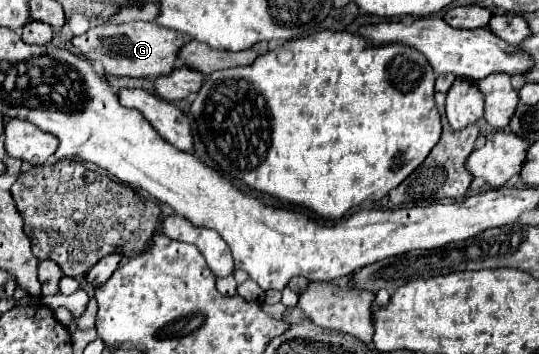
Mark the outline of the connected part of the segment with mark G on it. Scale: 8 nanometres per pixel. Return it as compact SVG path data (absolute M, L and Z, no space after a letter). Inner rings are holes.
M137 21L125 25L97 25L91 27L85 35L75 37L71 43L89 61L99 61L107 75L155 79L169 75L175 69L177 49L181 49L181 45L187 41L191 41L191 37L185 33L173 33L173 29L165 29L157 23Z

